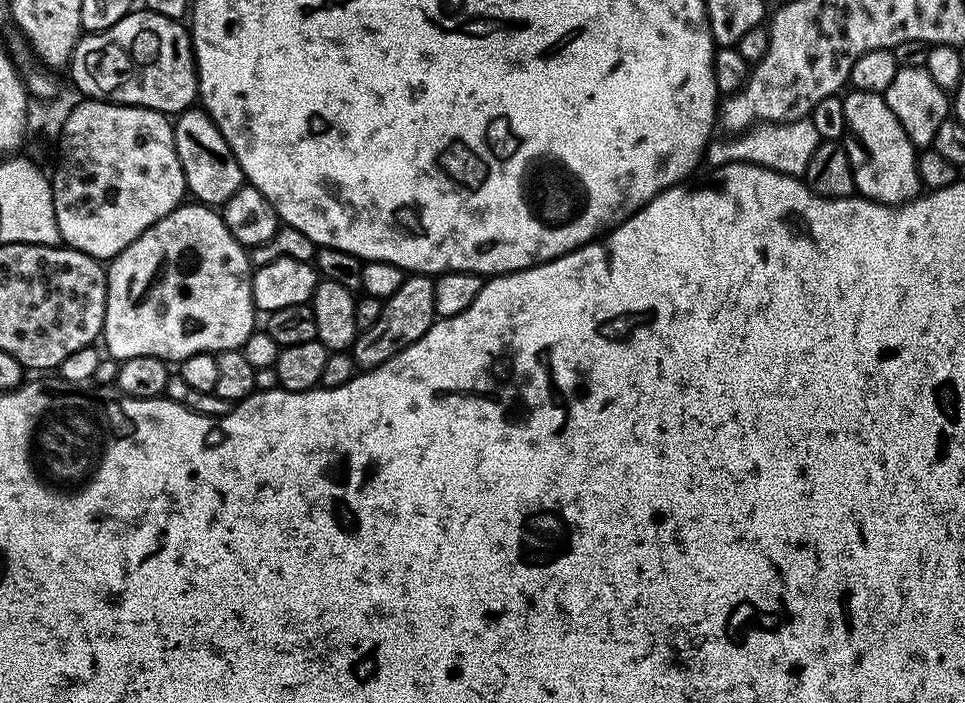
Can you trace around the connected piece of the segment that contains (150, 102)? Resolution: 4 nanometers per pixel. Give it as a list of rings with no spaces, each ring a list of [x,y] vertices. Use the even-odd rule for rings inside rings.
[[[133,10],[105,32],[81,35],[72,49],[71,83],[93,100],[153,108],[165,114],[189,111],[198,100],[198,81],[190,32],[182,25],[162,14]]]

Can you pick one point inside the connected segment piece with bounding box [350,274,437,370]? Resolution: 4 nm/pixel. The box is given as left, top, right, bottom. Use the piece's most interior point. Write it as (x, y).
(407, 314)

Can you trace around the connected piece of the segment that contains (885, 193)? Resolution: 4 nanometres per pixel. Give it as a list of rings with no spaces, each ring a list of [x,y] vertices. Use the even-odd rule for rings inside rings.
[[[849,91],[849,96],[843,97],[846,106],[847,135],[852,136],[850,155],[854,165],[852,173],[856,183],[856,192],[865,200],[875,200],[877,204],[891,204],[899,206],[907,204],[909,200],[917,199],[921,195],[922,185],[916,169],[918,149],[910,142],[906,130],[902,130],[902,122],[894,118],[894,110],[886,106],[883,95],[878,92]]]

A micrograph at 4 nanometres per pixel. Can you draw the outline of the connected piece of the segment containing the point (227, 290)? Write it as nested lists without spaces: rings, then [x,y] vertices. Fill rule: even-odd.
[[[199,202],[181,203],[170,214],[166,214],[154,226],[147,230],[136,239],[126,250],[122,250],[107,265],[106,275],[108,277],[108,301],[106,302],[106,314],[104,315],[104,331],[102,333],[102,344],[110,355],[116,359],[116,362],[123,362],[128,359],[138,358],[140,355],[157,356],[165,362],[181,362],[188,356],[197,355],[199,352],[231,352],[233,350],[243,349],[246,338],[257,327],[256,316],[258,309],[255,302],[252,301],[252,274],[253,269],[250,267],[250,256],[244,245],[239,244],[230,234],[228,227],[224,225],[224,217],[219,211],[205,206]]]

